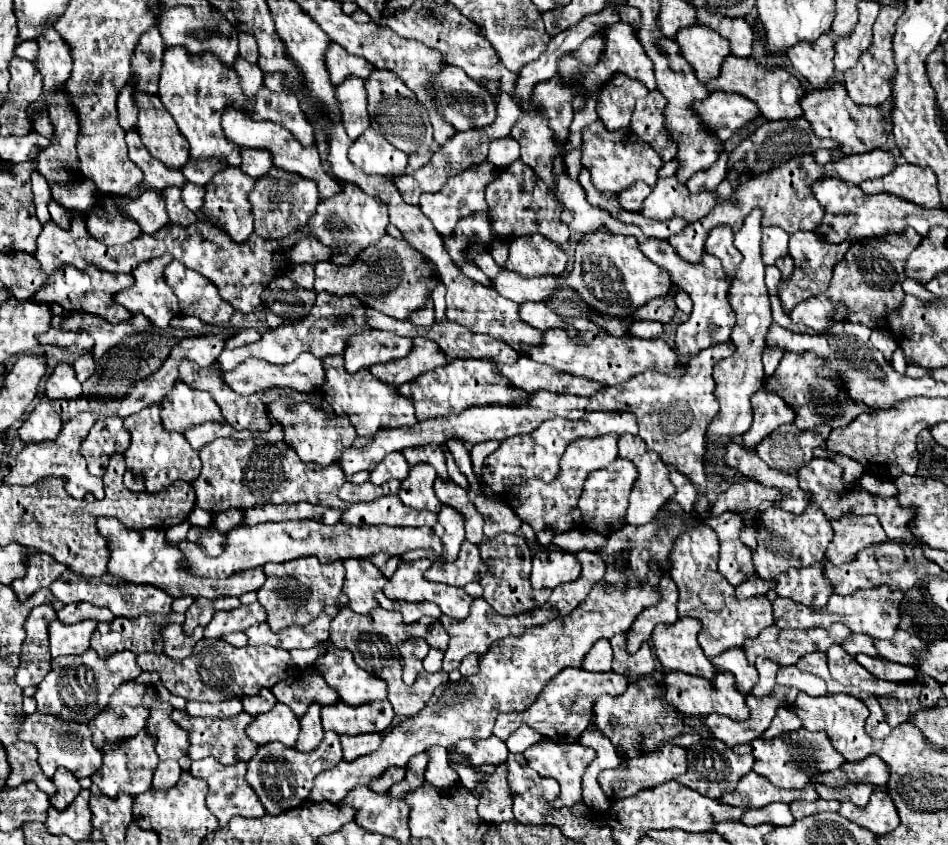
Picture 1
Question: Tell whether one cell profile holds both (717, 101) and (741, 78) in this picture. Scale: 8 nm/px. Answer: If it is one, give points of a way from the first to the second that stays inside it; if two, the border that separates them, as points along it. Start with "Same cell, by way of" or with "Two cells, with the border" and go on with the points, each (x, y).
Two cells, with the border (709, 93), (732, 91), (742, 94), (742, 96), (749, 98), (757, 104), (757, 107), (760, 108), (761, 116)

